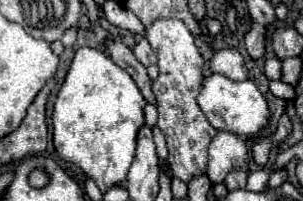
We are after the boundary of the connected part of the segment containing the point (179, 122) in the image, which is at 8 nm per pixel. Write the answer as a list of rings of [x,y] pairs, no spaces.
[[[158,19],[146,29],[146,39],[158,55],[160,75],[152,81],[152,91],[158,101],[158,127],[168,143],[168,161],[174,171],[174,177],[184,183],[192,181],[198,175],[206,173],[208,163],[208,145],[216,135],[216,129],[208,123],[206,115],[196,103],[196,95],[202,89],[202,65],[204,59],[194,45],[194,35],[178,19]]]

